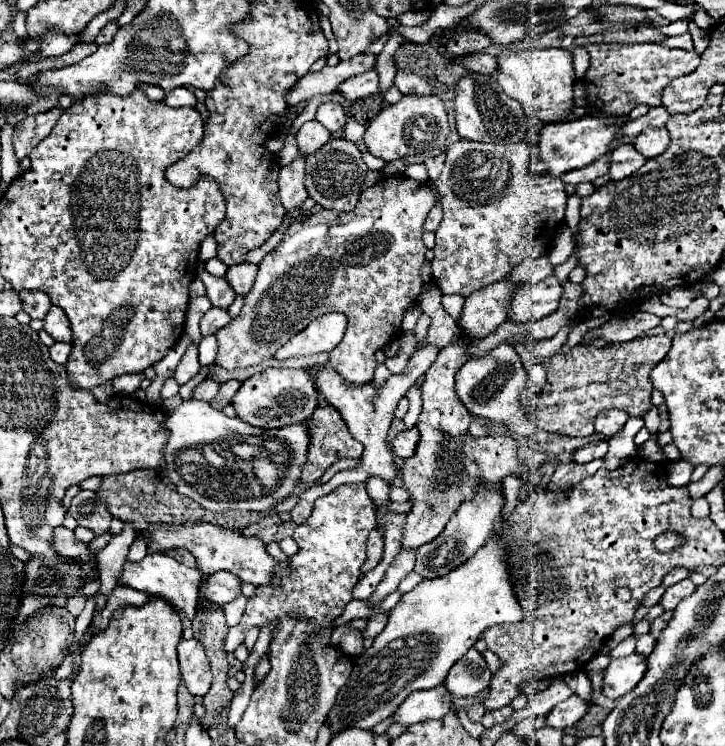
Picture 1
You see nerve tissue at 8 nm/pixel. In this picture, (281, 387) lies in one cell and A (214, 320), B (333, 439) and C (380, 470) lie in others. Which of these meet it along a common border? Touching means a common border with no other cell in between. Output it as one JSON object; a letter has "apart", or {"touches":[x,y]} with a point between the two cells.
{"A":"apart","B":{"touches":[313,411]},"C":{"touches":[315,387]}}

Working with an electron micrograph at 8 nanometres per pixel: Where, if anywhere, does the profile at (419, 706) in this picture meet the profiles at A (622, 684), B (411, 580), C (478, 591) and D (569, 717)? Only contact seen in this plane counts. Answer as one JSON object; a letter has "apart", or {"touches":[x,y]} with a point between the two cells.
{"A":"apart","B":"apart","C":{"touches":[410,693]},"D":"apart"}

